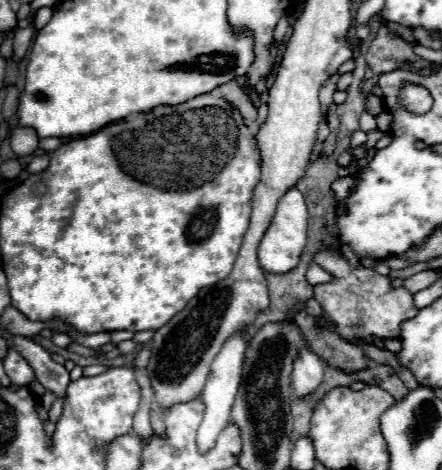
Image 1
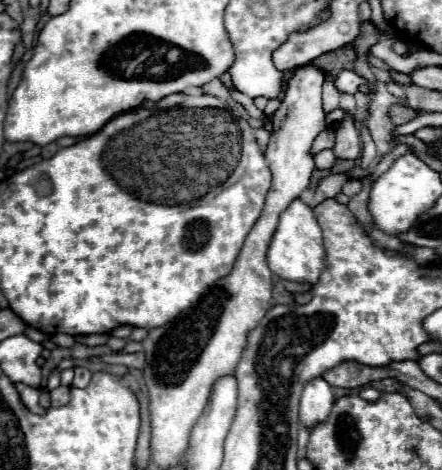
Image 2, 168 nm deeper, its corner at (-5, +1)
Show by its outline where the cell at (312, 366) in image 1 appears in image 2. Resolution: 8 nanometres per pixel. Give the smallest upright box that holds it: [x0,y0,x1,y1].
[299,379,333,427]

